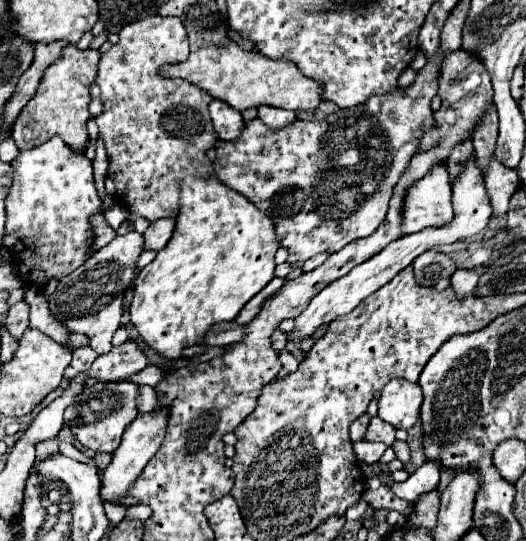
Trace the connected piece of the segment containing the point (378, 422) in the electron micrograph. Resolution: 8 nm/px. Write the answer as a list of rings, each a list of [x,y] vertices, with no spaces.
[[[375,416],[375,418],[371,418],[371,424],[369,424],[367,434],[365,434],[365,440],[383,442],[383,444],[391,446],[395,442],[395,428]]]

